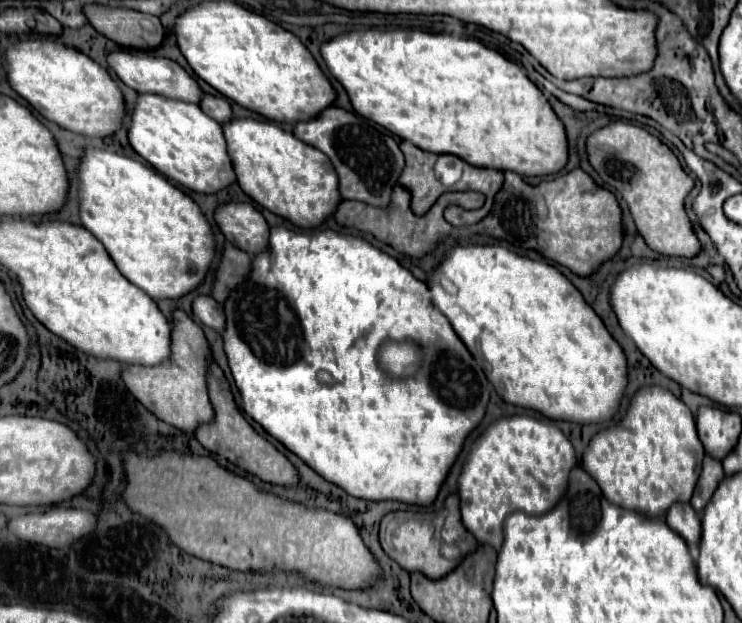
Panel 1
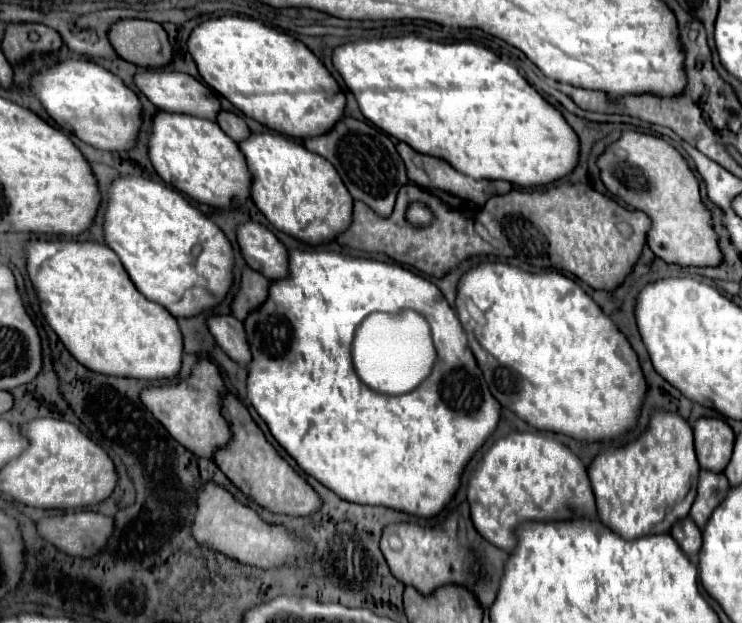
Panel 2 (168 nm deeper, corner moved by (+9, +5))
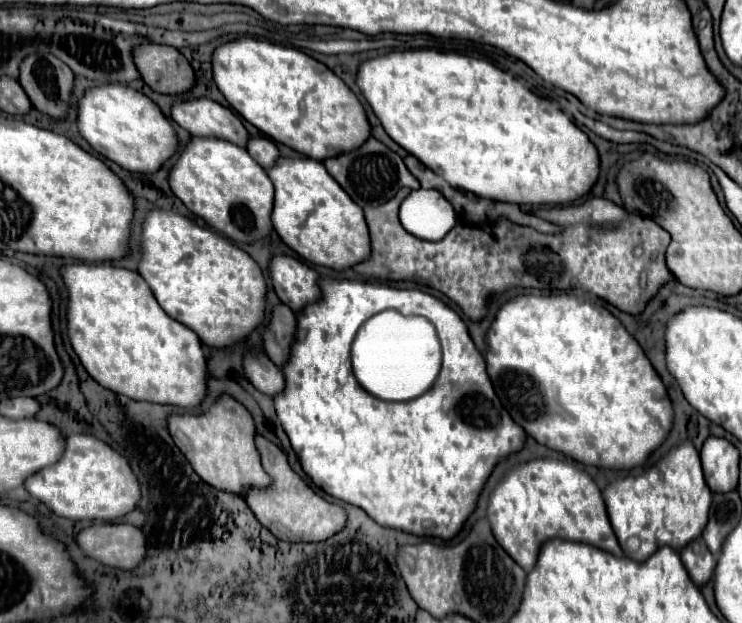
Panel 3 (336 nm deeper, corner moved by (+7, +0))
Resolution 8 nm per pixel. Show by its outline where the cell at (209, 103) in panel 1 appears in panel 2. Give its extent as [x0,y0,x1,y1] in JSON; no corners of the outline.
[217,110,249,142]

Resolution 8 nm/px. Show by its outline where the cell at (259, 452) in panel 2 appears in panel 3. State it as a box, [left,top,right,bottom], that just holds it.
[245,435,347,543]

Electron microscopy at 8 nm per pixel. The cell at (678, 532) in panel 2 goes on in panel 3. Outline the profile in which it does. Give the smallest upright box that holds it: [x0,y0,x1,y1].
[681,539,717,587]

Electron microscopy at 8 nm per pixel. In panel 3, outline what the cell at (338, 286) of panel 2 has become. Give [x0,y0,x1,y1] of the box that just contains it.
[273,277,527,541]

